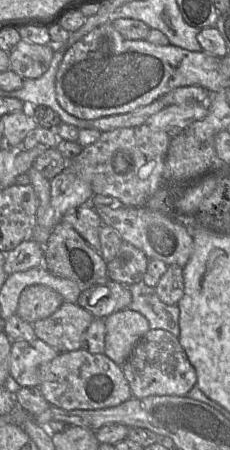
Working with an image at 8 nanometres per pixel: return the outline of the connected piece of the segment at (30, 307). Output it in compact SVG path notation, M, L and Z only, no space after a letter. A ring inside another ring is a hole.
M41 284L30 285L20 294L16 314L33 324L51 316L63 302L63 297L54 289Z

